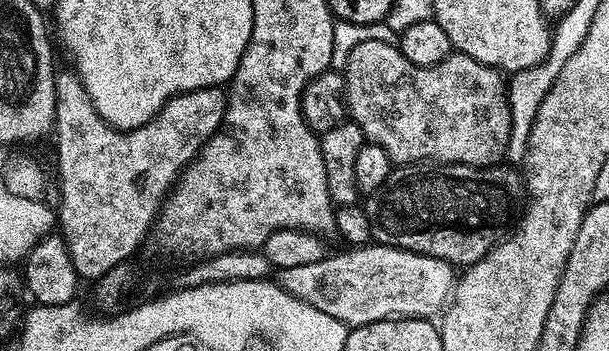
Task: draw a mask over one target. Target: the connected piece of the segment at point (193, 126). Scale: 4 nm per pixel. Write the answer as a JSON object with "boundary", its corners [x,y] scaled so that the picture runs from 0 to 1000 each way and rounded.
{"boundary":[[[95,208],[94,234],[94,484],[100,493],[100,587],[97,575],[97,667],[117,729],[128,795],[158,798],[177,769],[210,749],[225,698],[240,687],[245,650],[264,595],[282,527],[299,484],[315,462],[330,413],[363,362],[369,328],[371,259],[342,245],[291,268],[241,353],[220,370],[195,373],[177,359],[149,296],[125,208]]]}

